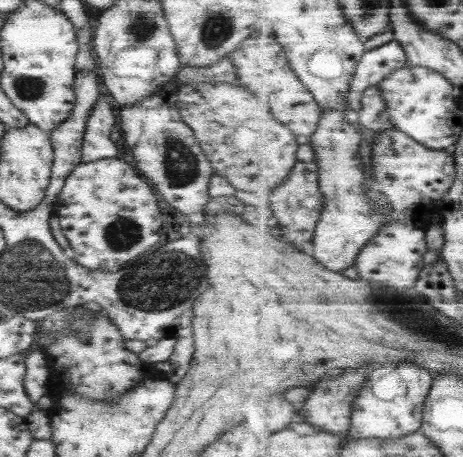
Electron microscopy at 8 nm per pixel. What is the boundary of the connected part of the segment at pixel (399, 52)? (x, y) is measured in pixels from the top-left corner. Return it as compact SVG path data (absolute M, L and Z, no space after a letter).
M397 40L366 51L362 61L358 63L349 94L347 94L349 109L359 111L366 91L381 84L394 71L403 69L407 63L406 51L402 43Z

